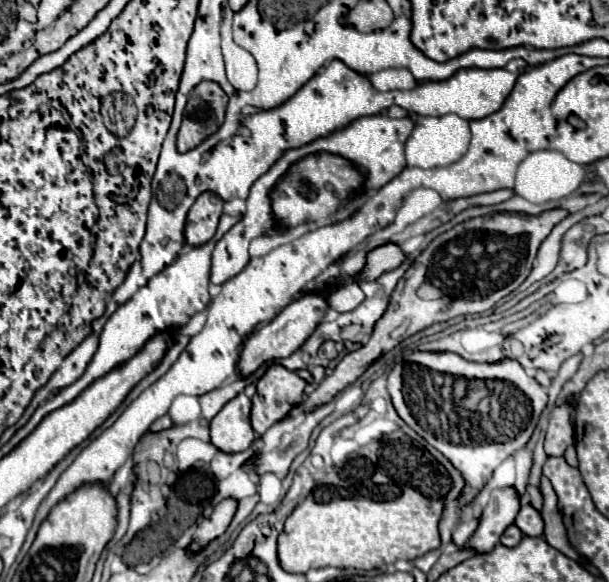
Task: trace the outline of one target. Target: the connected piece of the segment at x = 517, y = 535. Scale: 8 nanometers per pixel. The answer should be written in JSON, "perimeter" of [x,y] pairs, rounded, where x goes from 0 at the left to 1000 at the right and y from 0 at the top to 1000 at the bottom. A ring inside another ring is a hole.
{"perimeter":[[[839,900],[839,904],[826,914],[826,921],[823,921],[823,935],[833,938],[833,942],[842,942],[842,938],[849,938],[849,935],[856,931],[856,924],[859,924],[856,911],[852,911],[846,900]]]}

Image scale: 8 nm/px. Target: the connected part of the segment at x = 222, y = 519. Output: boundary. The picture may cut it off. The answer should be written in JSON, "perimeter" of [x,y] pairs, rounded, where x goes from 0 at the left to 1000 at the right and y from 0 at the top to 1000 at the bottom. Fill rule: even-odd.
{"perimeter":[[[373,856],[363,866],[356,866],[350,883],[327,897],[307,945],[310,948],[330,948],[343,931],[360,924],[373,911],[373,904],[379,900],[379,890],[383,890],[386,876],[389,876],[389,863],[383,856]]]}

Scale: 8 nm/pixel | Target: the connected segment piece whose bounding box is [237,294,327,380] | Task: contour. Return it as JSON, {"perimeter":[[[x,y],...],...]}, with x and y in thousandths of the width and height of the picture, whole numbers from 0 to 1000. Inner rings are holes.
{"perimeter":[[[494,509],[488,515],[481,515],[458,543],[452,543],[445,553],[432,557],[429,564],[422,564],[406,588],[396,598],[392,608],[392,622],[389,622],[389,636],[392,636],[392,649],[409,649],[415,639],[422,639],[429,632],[429,625],[442,622],[442,619],[458,619],[458,615],[471,615],[475,608],[481,608],[517,567],[517,560],[527,553],[530,540],[537,533],[534,512],[530,509]]]}

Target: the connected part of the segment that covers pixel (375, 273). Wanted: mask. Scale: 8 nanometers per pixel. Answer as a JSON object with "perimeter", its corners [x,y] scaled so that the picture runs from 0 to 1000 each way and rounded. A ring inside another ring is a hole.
{"perimeter":[[[632,419],[626,426],[616,426],[612,433],[603,436],[603,457],[589,478],[593,481],[616,481],[629,467],[652,460],[662,447],[665,447],[665,440],[662,440],[658,426],[649,419]]]}

